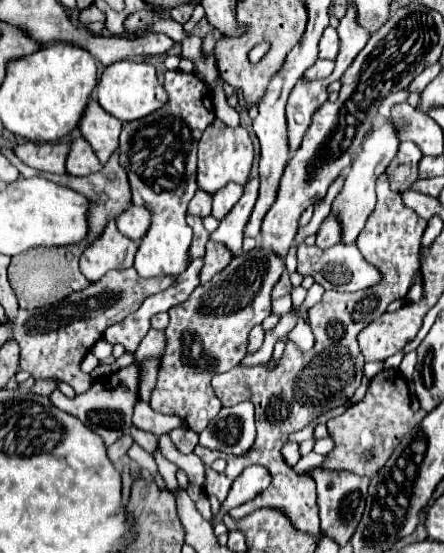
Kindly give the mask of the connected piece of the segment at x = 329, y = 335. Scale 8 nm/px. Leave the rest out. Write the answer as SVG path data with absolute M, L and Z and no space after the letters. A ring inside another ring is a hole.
M381 175L379 181L377 181L377 205L375 205L375 211L373 215L369 217L363 233L357 237L357 247L361 251L361 255L365 257L367 263L371 263L373 267L377 267L381 271L381 281L379 285L375 287L369 287L367 291L357 291L357 293L339 293L339 291L325 291L323 299L313 305L309 309L309 321L311 321L311 329L313 329L313 335L315 335L315 345L311 351L301 351L299 347L295 347L295 343L291 343L287 339L285 343L285 353L277 365L277 369L273 371L267 371L265 367L251 367L251 365L243 365L239 363L237 367L233 367L231 371L227 373L219 373L215 375L213 379L213 391L215 395L219 397L221 405L237 405L239 401L251 401L255 405L255 419L257 419L257 439L255 439L255 445L251 447L251 451L247 455L241 455L241 457L235 457L235 455L223 455L221 451L211 451L211 449L195 449L193 453L205 463L205 483L203 483L203 491L207 495L215 495L219 499L219 503L225 501L233 481L241 475L241 471L249 465L263 465L269 473L271 473L271 485L261 491L255 499L231 509L231 517L235 519L241 519L245 515L249 515L251 511L255 509L261 509L261 507L275 507L275 509L281 509L281 511L287 511L287 517L295 523L297 529L305 531L305 533L311 533L311 535L317 535L320 533L320 518L319 509L317 505L317 495L315 495L315 481L305 475L305 473L295 473L281 457L281 445L287 441L287 435L293 433L293 431L299 431L303 429L305 425L309 425L313 419L321 417L323 413L339 407L339 405L345 405L351 397L351 389L355 393L355 389L359 387L361 379L363 379L363 355L359 351L359 345L357 345L357 333L367 327L373 319L381 317L387 309L387 305L395 299L403 299L413 283L413 275L419 267L419 245L421 245L421 235L427 227L427 221L425 219L419 219L419 215L415 211L411 211L409 207L403 205L401 197L397 193L393 193L389 189L389 183L387 183L387 177ZM215 459L225 459L227 461L227 469L223 473L215 473L209 465L215 461Z

